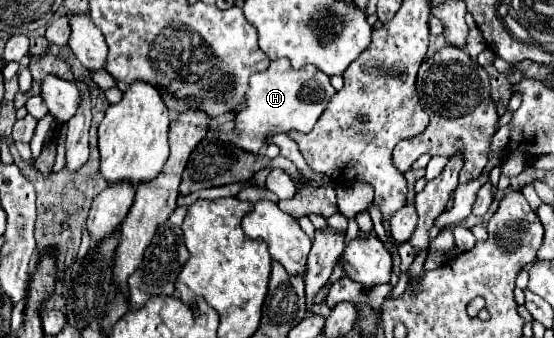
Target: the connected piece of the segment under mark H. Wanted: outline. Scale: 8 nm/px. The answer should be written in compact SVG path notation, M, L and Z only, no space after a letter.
M279 58L271 62L265 72L251 76L247 90L247 108L237 112L235 116L237 138L233 138L231 142L247 152L257 154L265 138L271 134L289 130L309 132L317 124L317 118L321 118L321 114L325 112L325 106L329 104L329 98L333 98L335 92L337 90L331 86L329 76L317 70L317 66L293 70L287 58Z

